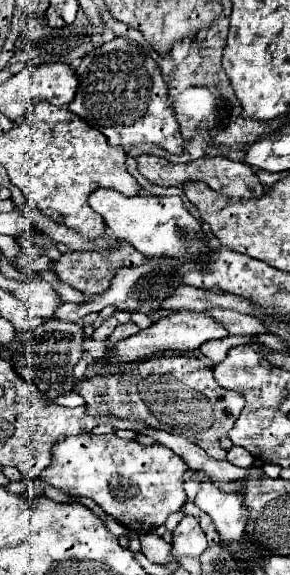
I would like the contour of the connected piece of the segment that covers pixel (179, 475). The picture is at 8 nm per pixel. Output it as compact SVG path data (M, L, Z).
M82 434L54 444L52 462L40 480L50 482L70 496L92 498L122 526L144 534L162 526L172 512L178 512L186 504L182 484L188 470L186 462L162 444L144 446L136 440L122 440L116 434Z

